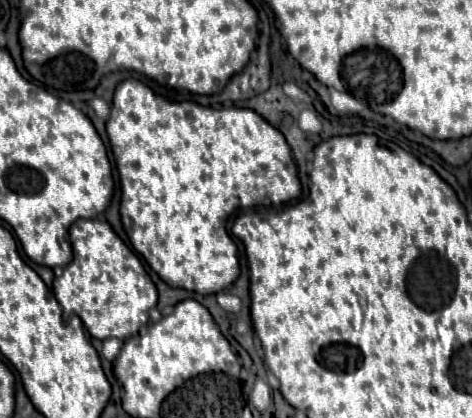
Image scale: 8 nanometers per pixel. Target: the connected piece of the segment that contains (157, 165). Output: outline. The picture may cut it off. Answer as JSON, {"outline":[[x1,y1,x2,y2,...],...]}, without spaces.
{"outline":[[127,79,123,83,117,85,115,89,115,97,113,97,113,105,111,105,111,117,107,121,107,135,111,141,111,149,113,149,113,157,117,163,117,171,121,177,121,221,123,227,129,235,131,245,135,247,137,253,141,253,145,257,145,261,151,265,151,269,171,287,181,287,187,291,195,291,201,295,209,295,209,293,219,293,223,289,227,289,237,277,239,277,239,261,237,261,237,245,235,241,229,237,227,233,227,219,229,215,237,209,237,207,255,207,255,205,263,205,265,199,269,199,273,205,281,205,287,203,295,197,301,195,301,181,297,177,297,167,293,163,293,155,291,155,291,147,287,145,285,137,281,135,281,131,277,131,273,125,269,125,259,113,255,113,253,109,245,109,245,107,231,107,231,109,211,109,211,107,203,107,199,103,193,101,169,101,163,95,153,93,147,85,143,85,137,79]]}

